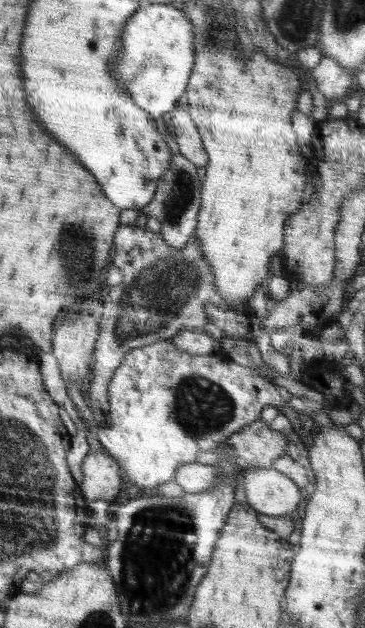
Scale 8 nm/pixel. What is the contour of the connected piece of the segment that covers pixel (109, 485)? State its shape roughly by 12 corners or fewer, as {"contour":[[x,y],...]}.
{"contour":[[105,451],[88,452],[80,483],[88,503],[118,497],[119,463]]}

